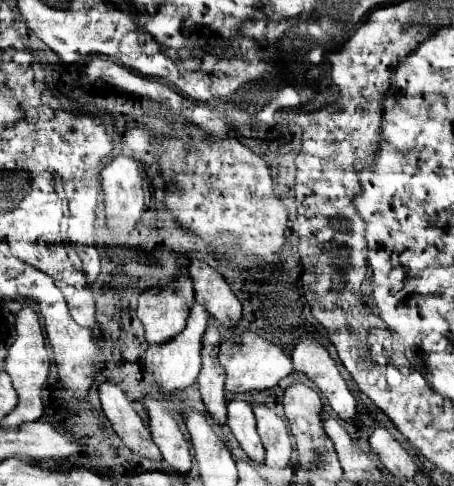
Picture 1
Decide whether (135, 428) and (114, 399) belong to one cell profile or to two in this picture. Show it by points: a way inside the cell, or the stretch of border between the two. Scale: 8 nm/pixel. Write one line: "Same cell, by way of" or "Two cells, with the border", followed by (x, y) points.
Same cell, by way of (126, 412)

